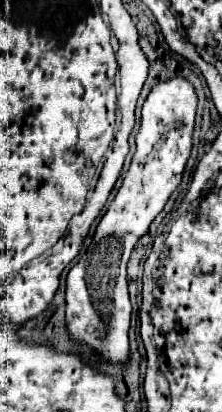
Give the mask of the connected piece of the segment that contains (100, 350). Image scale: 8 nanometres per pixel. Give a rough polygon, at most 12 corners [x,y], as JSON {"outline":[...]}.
{"outline":[[151,89],[137,151],[67,275],[67,329],[125,365],[127,261],[183,179],[197,93]]}

